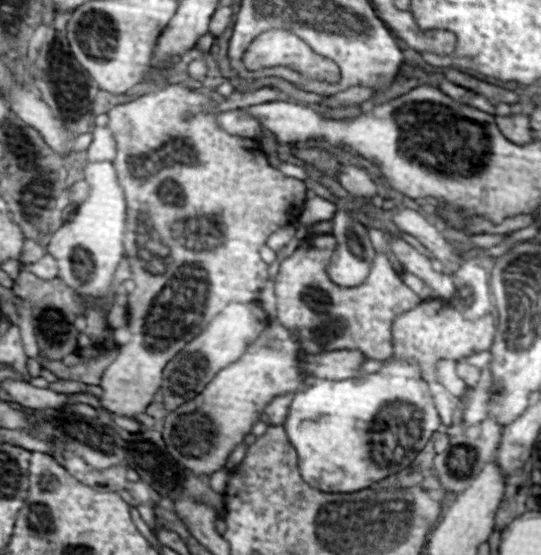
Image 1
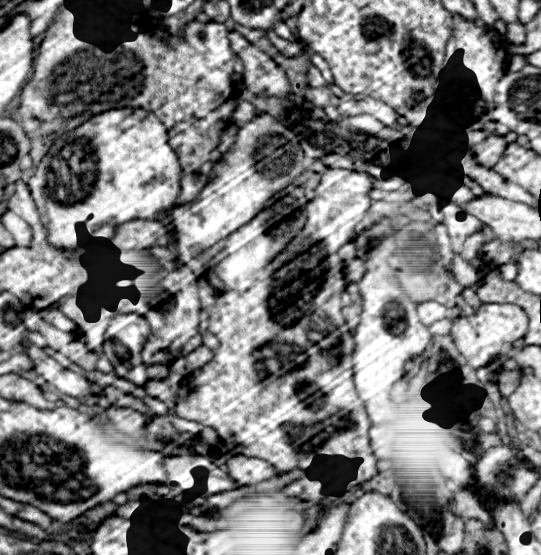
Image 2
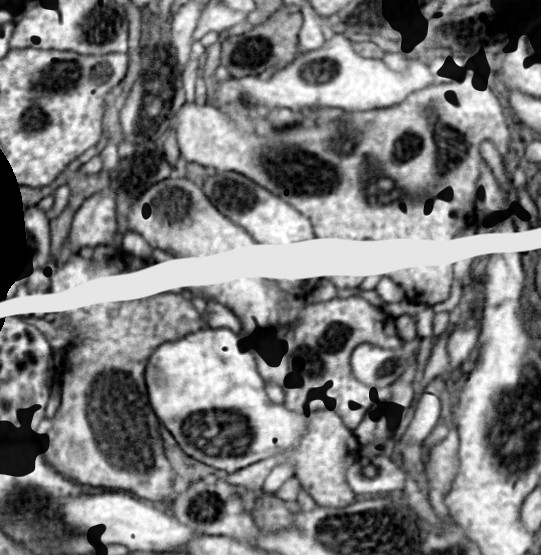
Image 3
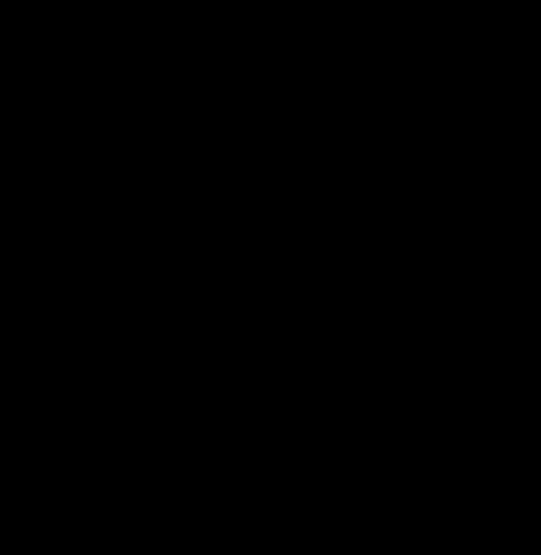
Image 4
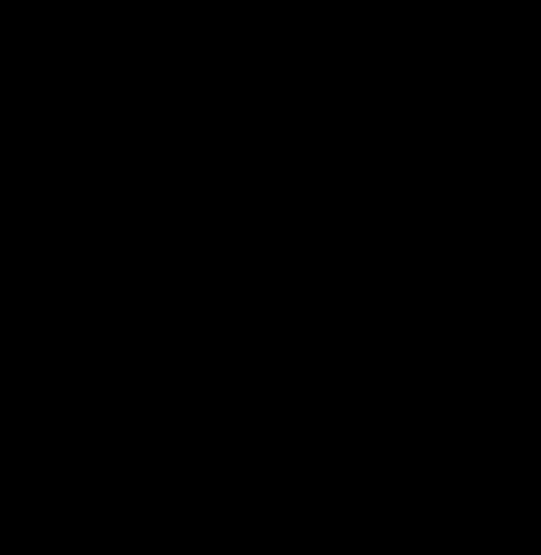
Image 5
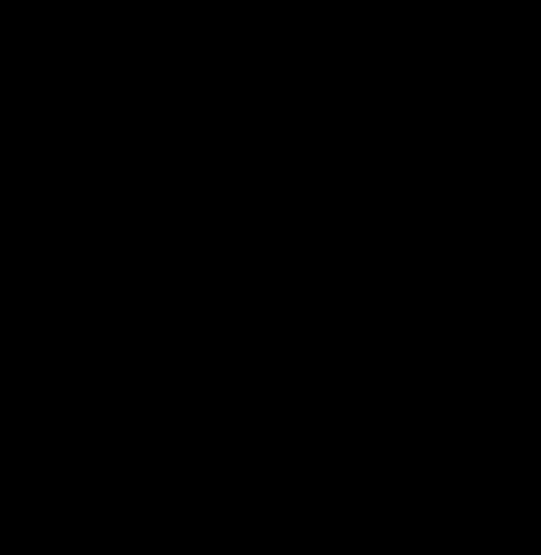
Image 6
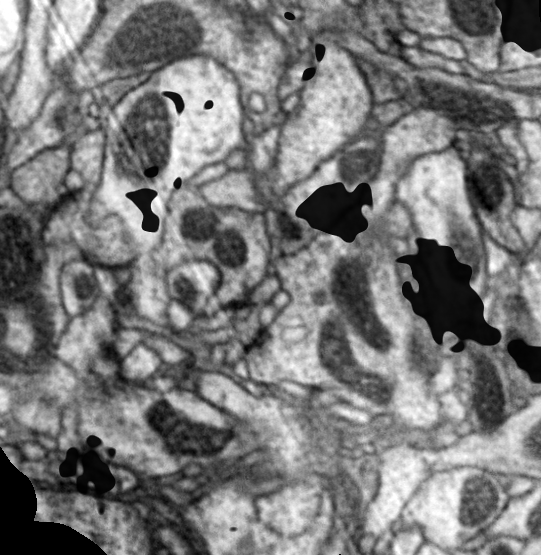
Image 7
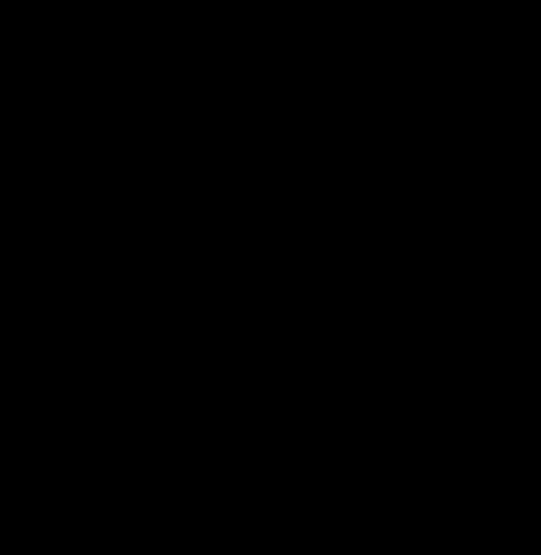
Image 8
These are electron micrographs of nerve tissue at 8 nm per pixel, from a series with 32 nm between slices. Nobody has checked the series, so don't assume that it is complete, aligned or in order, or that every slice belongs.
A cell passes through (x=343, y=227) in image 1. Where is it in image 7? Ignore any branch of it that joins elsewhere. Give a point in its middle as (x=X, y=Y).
(x=191, y=284)

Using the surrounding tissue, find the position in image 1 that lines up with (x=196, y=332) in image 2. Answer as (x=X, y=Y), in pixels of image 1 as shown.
(x=281, y=264)

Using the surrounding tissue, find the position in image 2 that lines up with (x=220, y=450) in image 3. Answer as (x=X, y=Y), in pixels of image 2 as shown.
(x=54, y=172)

